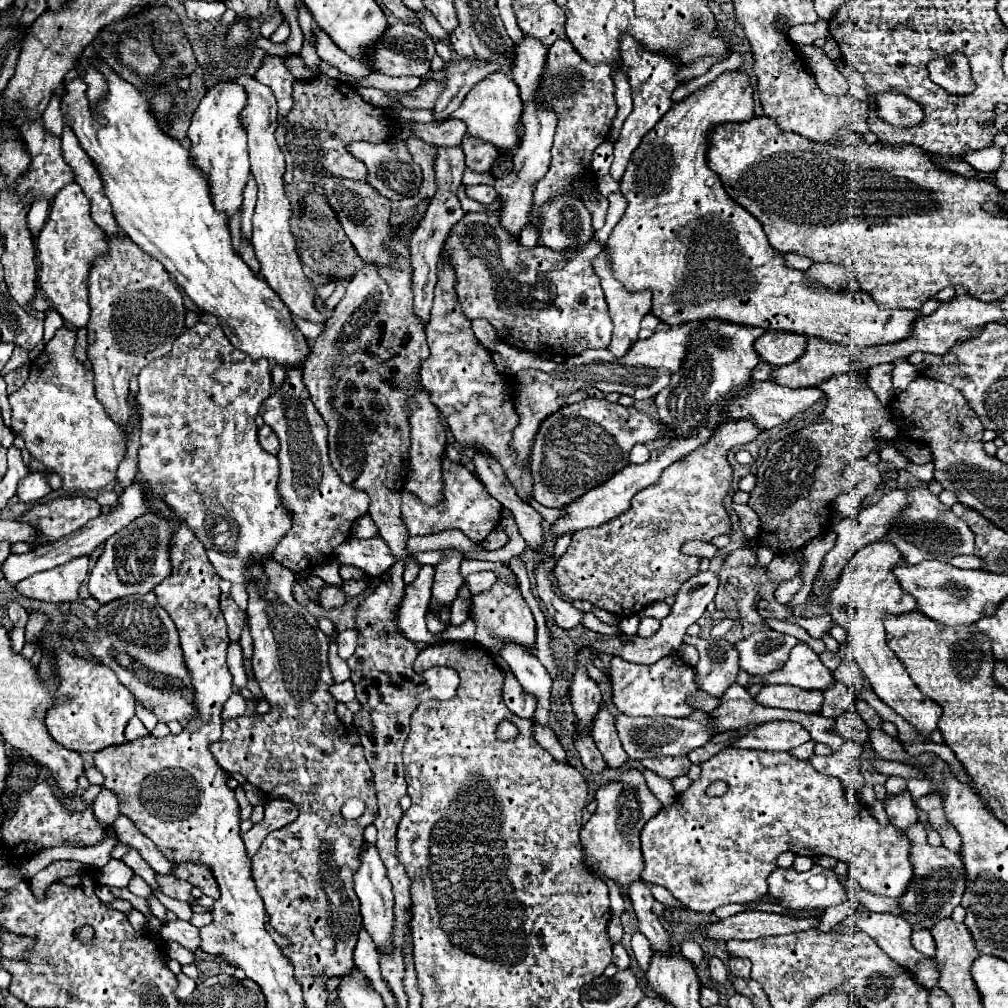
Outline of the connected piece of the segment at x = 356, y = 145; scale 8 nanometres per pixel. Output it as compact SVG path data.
M392 138L384 144L368 144L368 142L352 142L348 146L348 152L356 156L360 162L368 168L368 184L372 184L382 196L388 200L402 200L406 196L416 196L418 188L422 186L422 172L420 166L412 160L412 156L406 150L406 144L402 144L398 138Z

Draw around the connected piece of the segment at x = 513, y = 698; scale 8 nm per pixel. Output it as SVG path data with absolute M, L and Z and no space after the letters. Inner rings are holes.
M510 670L502 672L504 672L504 704L510 708L512 714L521 718L532 718L536 708L534 696L524 692Z

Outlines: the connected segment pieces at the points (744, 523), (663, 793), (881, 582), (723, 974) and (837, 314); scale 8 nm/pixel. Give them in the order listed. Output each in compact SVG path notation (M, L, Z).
M732 504L732 508L734 508L734 512L740 518L740 528L744 530L746 538L748 540L756 538L758 536L758 530L760 530L760 520L758 520L756 512L750 506L746 506L746 504Z
M644 770L644 778L646 778L650 790L658 796L658 800L662 800L664 806L668 806L668 804L676 798L676 792L674 792L674 788L672 788L672 784L670 784L668 780L658 778L658 776L656 776L654 772L650 772L650 770Z
M876 542L870 544L862 550L858 550L848 566L844 568L842 576L832 592L832 606L830 606L830 616L832 620L839 624L847 632L848 647L852 650L854 660L860 664L862 672L872 684L872 690L876 696L888 704L894 712L898 712L906 722L918 728L922 736L928 738L932 730L936 730L938 720L942 716L942 708L926 698L912 678L908 676L906 668L898 660L898 656L888 648L886 644L886 630L884 630L884 616L886 614L906 614L916 610L916 600L908 596L896 576L892 574L892 568L900 564L900 552L892 542Z
M712 956L710 962L708 962L708 968L710 968L710 974L712 974L714 980L718 980L718 982L726 982L728 980L728 968L724 966L724 962L720 958Z
M732 70L732 72L724 72L720 74L716 80L712 80L710 84L698 88L696 92L692 92L688 98L676 102L664 118L660 118L660 122L642 138L640 146L632 152L626 172L620 180L620 192L626 198L626 212L620 218L620 222L614 226L612 236L608 238L606 246L608 246L608 256L612 262L612 270L614 270L614 278L620 280L626 290L630 292L638 292L638 290L652 290L652 314L656 318L660 318L662 322L670 324L670 326L678 326L684 322L694 322L694 320L704 320L704 318L722 318L728 322L738 322L738 324L748 324L748 326L760 326L764 330L782 330L782 332L796 332L808 338L820 338L824 342L832 342L832 344L850 344L850 346L876 346L876 344L890 344L890 342L898 342L904 340L910 332L912 332L912 320L916 320L918 312L916 310L882 310L876 306L876 302L872 300L872 296L868 292L834 292L828 290L824 286L818 284L806 284L806 276L800 270L790 270L784 266L784 258L780 252L776 252L768 240L766 234L760 226L760 222L748 214L740 204L732 202L732 198L726 194L726 190L722 188L722 182L718 176L714 176L714 172L706 166L706 148L708 148L708 130L714 128L716 124L726 124L726 122L746 122L754 116L754 100L752 100L752 86L750 86L750 78L748 74L740 72L740 70Z

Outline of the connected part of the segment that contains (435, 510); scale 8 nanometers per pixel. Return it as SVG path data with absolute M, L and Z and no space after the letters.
M442 456L442 476L444 476L444 502L436 506L426 506L420 504L412 492L406 488L402 490L402 522L408 528L410 536L416 534L438 534L442 530L462 530L474 544L482 544L490 530L500 522L500 512L502 504L494 500L484 484L462 464L448 460Z

